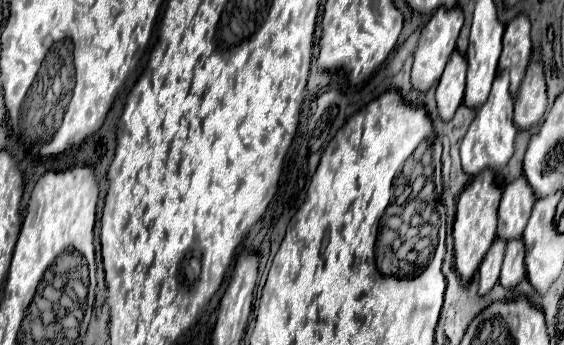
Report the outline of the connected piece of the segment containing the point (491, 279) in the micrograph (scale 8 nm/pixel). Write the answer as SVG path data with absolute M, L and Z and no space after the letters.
M497 238L489 252L485 254L481 266L479 266L479 292L481 296L485 296L499 280L499 272L501 272L501 262L503 262L503 252L505 252L505 240Z

